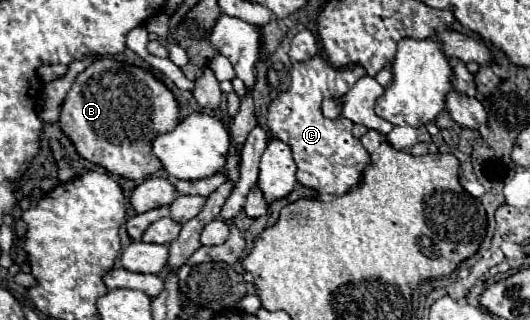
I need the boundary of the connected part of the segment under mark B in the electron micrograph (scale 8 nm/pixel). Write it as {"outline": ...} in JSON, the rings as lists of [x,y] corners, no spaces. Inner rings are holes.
{"outline":[[[95,59],[77,75],[61,105],[59,123],[81,157],[105,167],[113,175],[143,181],[161,169],[151,143],[155,137],[175,129],[179,107],[173,93],[151,73],[115,59]]]}

